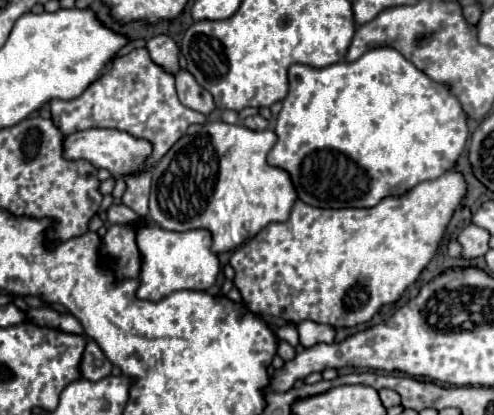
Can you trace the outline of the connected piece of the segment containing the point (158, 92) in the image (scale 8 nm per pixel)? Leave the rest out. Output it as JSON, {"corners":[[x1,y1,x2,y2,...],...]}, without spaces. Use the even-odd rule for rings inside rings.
{"corners":[[133,48,129,54,115,58,113,66,93,82,79,98,51,100,51,118,63,134,87,128,115,128,135,138,143,138,153,146,151,158,143,162,143,170,153,170,167,150,185,136,191,124,205,124,207,116,183,106,175,92,175,76,155,64,147,48]]}

